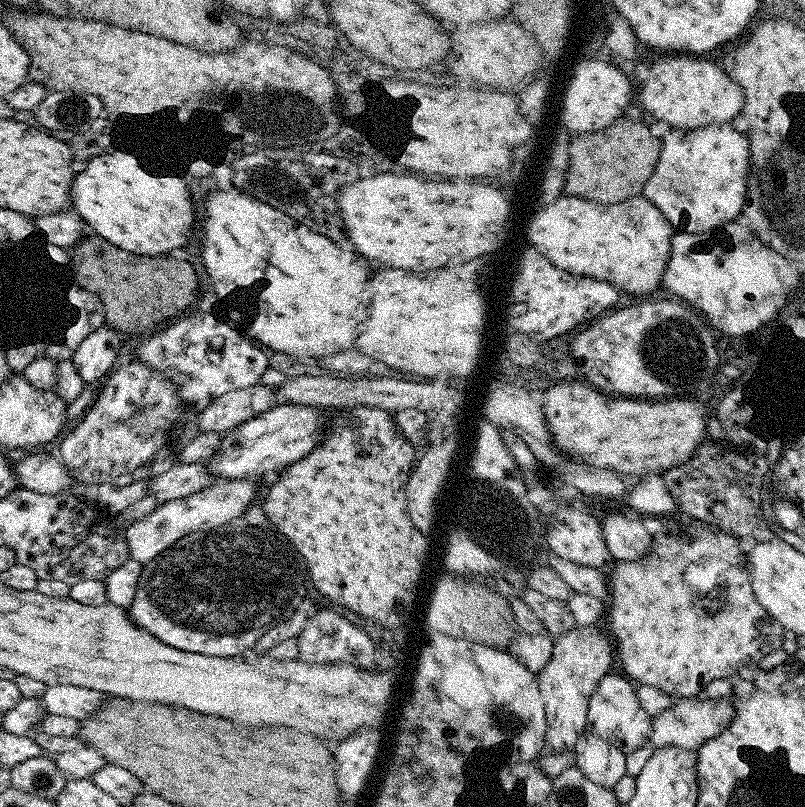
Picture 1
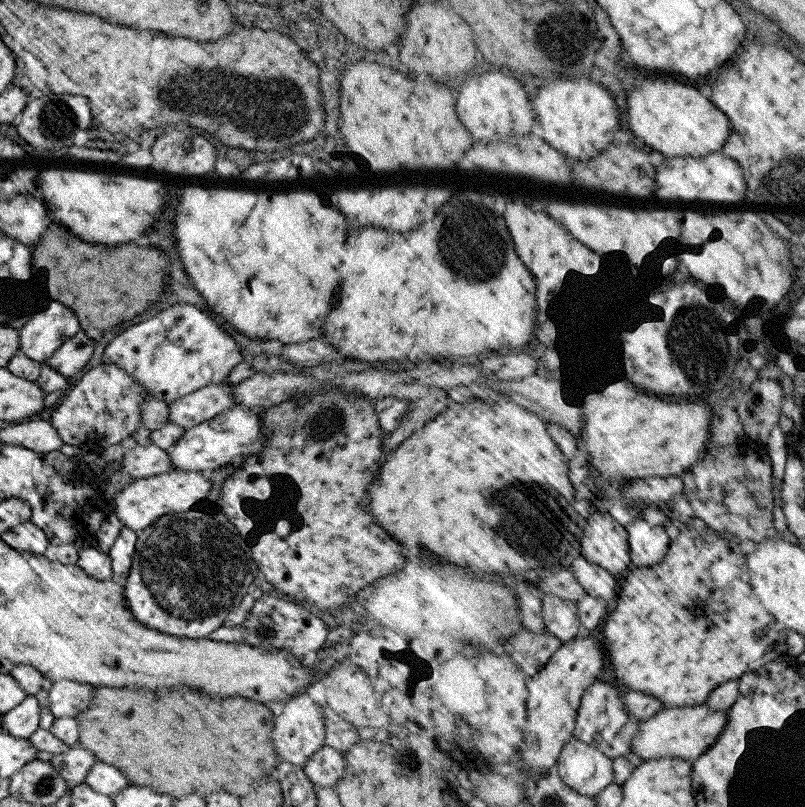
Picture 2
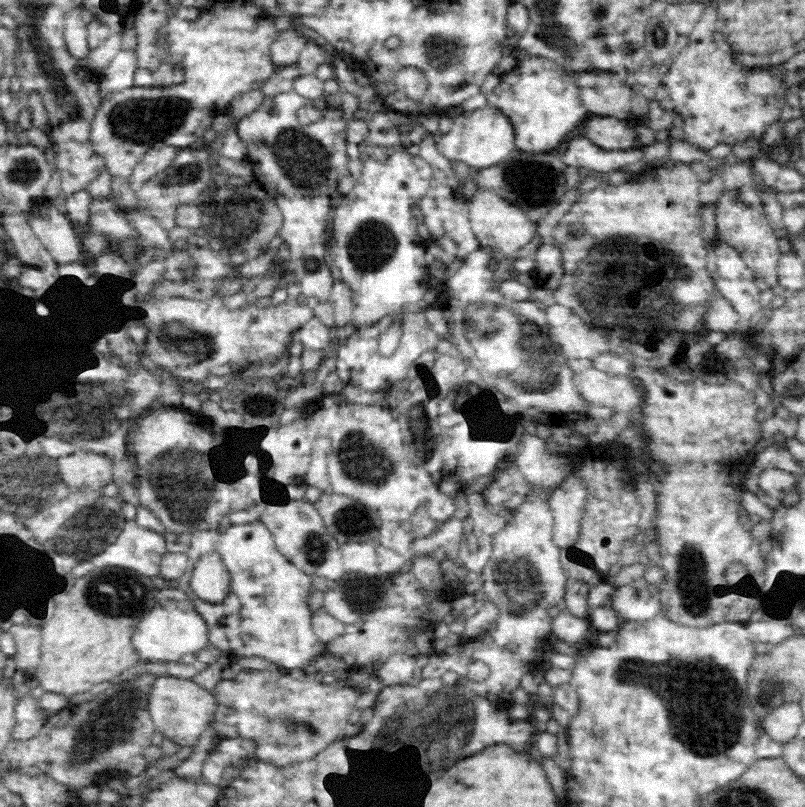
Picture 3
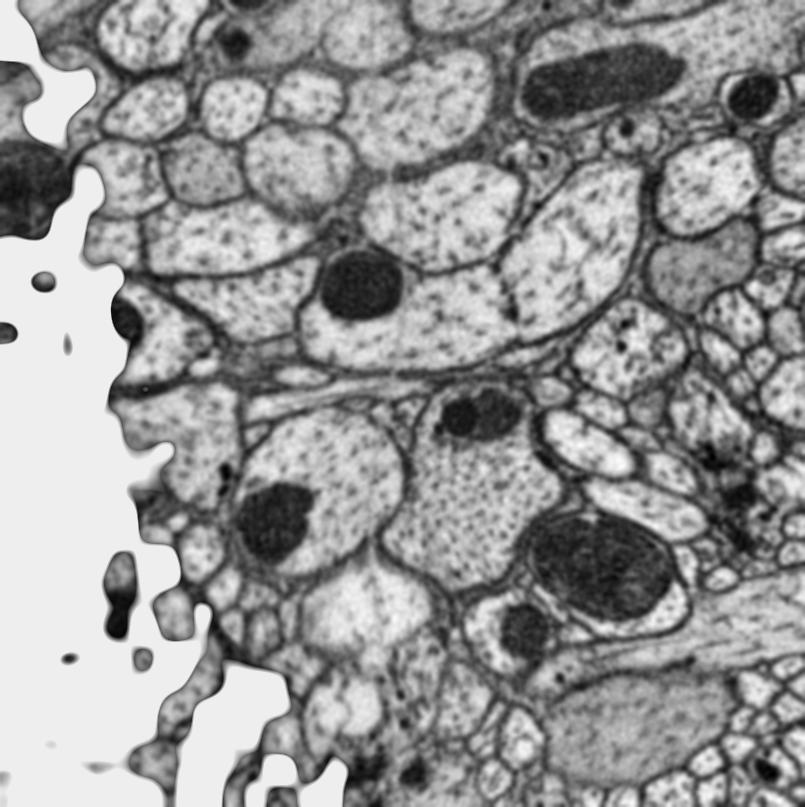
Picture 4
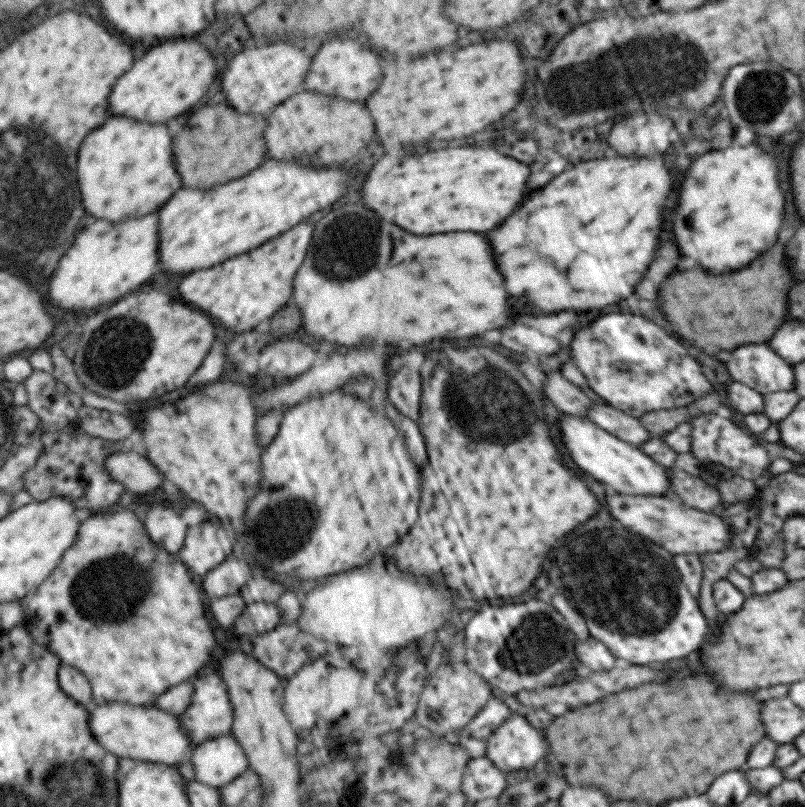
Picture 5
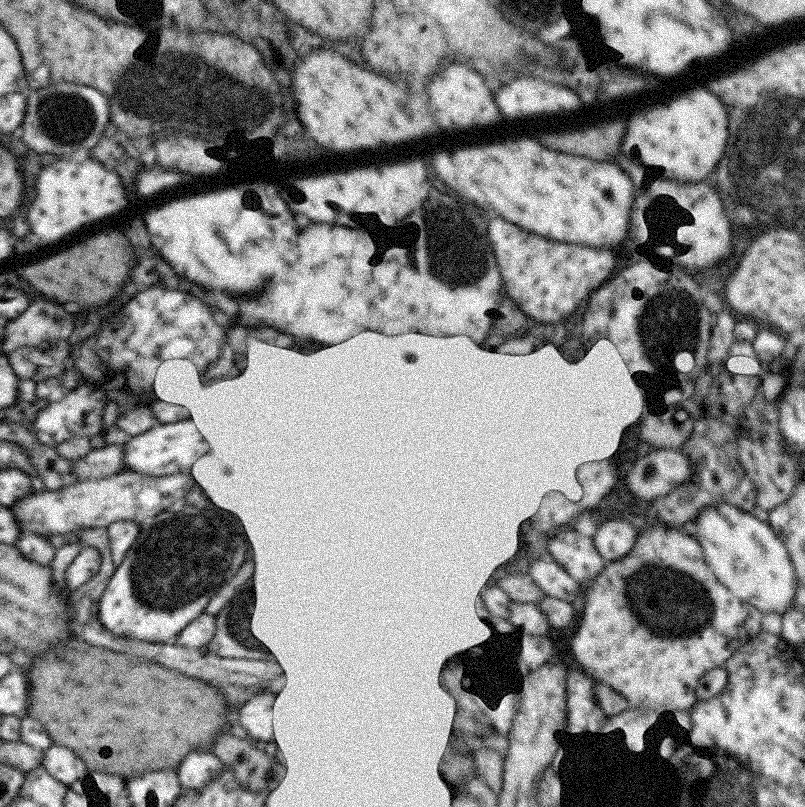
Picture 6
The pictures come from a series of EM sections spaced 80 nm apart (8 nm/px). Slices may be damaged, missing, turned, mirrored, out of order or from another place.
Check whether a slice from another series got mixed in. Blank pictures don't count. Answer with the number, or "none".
3

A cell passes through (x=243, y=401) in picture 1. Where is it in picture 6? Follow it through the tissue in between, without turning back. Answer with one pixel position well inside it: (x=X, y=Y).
(x=168, y=410)

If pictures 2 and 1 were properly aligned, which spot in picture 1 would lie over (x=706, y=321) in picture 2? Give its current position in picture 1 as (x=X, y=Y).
(x=679, y=330)

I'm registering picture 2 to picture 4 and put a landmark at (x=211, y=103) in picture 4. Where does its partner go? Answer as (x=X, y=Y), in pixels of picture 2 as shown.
(x=588, y=104)

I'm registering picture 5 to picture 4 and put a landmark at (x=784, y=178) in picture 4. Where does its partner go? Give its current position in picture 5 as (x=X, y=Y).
(x=798, y=208)

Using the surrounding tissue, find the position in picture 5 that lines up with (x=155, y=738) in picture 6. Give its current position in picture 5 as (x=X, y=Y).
(x=641, y=760)

